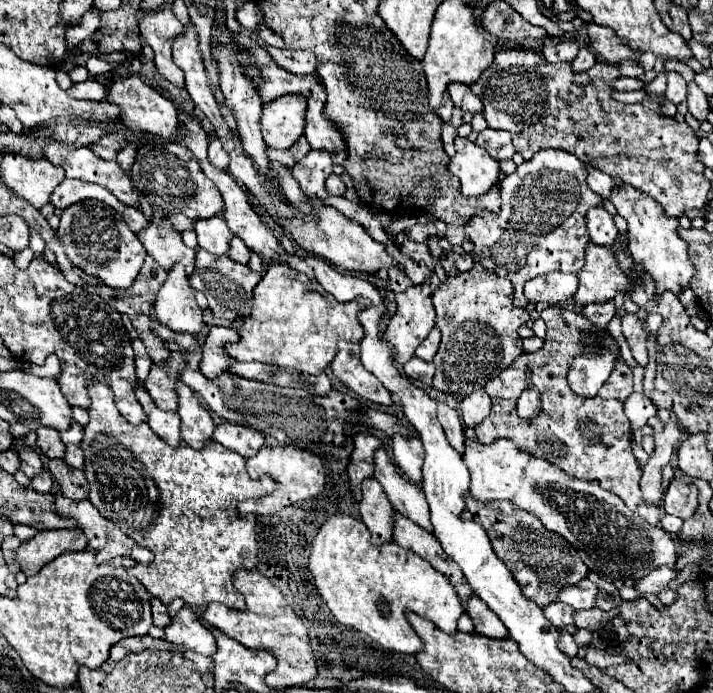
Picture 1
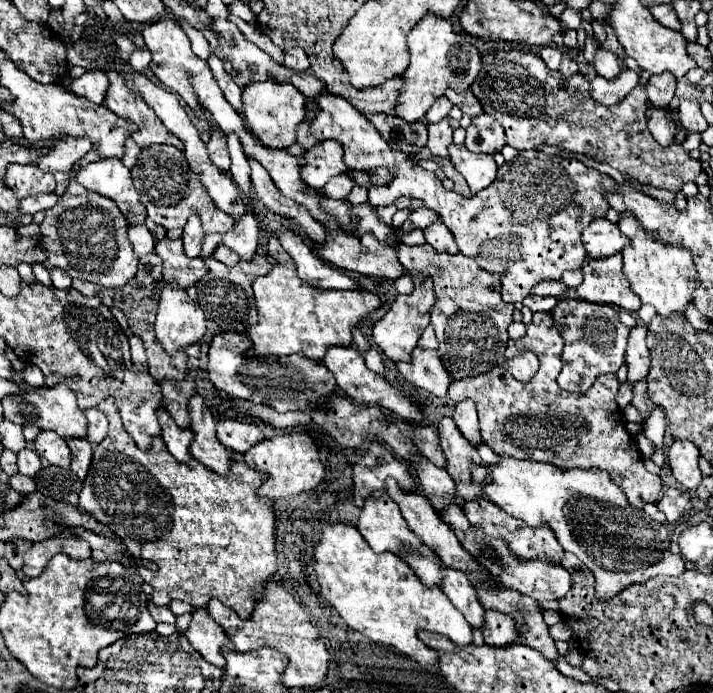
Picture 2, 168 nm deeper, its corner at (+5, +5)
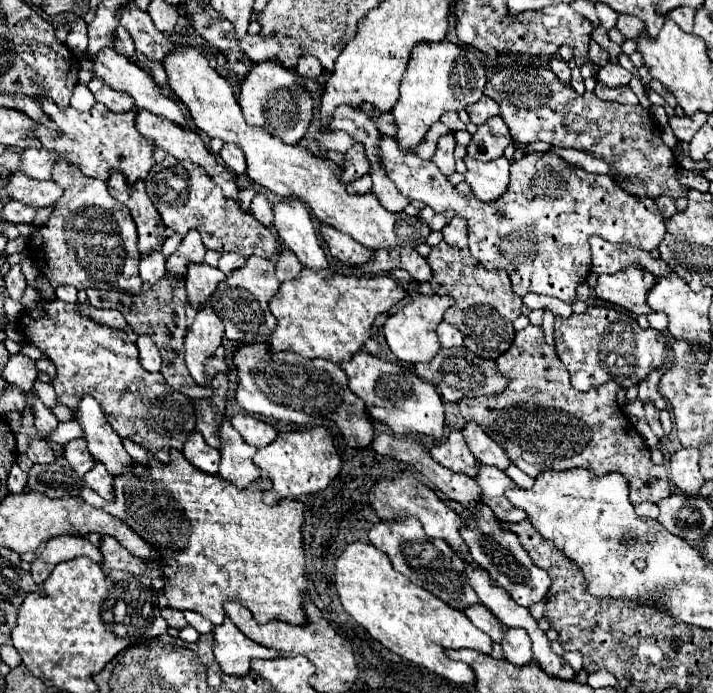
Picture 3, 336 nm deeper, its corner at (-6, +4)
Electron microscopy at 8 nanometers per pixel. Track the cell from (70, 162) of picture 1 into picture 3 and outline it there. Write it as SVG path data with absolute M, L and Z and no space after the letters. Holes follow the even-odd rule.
M113 172L107 186L109 186L111 196L131 210L131 216L137 224L137 234L139 234L139 242L137 242L139 252L151 254L155 250L161 250L161 244L167 238L165 226L153 202L147 198L145 184L137 182L135 186L129 186L123 174Z

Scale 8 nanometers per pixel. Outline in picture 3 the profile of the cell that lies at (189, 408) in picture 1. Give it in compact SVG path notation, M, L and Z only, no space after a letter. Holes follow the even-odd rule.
M229 420L221 424L221 468L219 476L237 488L247 488L253 480L259 478L259 470L253 464L253 454L257 452L255 446L243 442L241 434L231 426Z

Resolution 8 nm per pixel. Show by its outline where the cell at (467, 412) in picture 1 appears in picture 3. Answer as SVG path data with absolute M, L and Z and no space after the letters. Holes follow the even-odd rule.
M467 422L467 426L463 428L463 438L465 438L469 450L473 452L473 456L481 464L495 466L499 470L505 470L511 464L511 460L507 458L503 448L499 444L495 444L493 438L487 438L487 434L475 422Z

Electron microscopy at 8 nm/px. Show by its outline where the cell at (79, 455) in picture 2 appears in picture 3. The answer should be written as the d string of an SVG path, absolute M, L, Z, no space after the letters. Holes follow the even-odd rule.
M97 462L95 468L83 476L83 480L85 480L103 500L115 498L115 492L113 492L113 476L107 472L107 468L105 468L101 462Z

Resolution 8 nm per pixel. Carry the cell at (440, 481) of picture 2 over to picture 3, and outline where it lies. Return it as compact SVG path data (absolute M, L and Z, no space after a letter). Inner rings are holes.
M479 504L477 508L479 508L479 514L473 514L473 518L469 522L465 522L465 528L461 530L463 540L469 546L473 560L483 570L487 570L487 574L499 586L503 586L519 606L527 608L527 606L531 606L535 602L545 600L545 594L547 594L547 590L551 586L549 574L543 568L537 568L531 562L529 554L521 548L521 544L519 544L519 540L517 540L517 536L513 532L505 532L505 530L499 528L499 522L497 522L495 514L485 504L483 506Z

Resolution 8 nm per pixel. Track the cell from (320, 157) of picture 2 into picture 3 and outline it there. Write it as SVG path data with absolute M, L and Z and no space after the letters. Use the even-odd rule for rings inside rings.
M357 142L347 154L345 154L345 170L341 174L341 182L353 182L357 178L361 178L363 174L369 172L369 162L365 158L365 150L363 144Z

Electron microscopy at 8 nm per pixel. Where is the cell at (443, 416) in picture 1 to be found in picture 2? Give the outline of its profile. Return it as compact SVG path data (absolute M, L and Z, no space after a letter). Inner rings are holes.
M442 417L440 423L436 425L438 435L440 435L440 447L444 449L446 455L446 469L450 477L456 483L456 491L464 501L472 501L482 495L482 487L474 485L470 479L470 463L476 461L480 463L480 457L464 437L460 437L460 431L456 429L456 423L450 417Z

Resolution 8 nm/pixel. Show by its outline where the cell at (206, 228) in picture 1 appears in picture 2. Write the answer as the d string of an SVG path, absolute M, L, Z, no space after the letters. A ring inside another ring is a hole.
M192 215L188 219L188 223L184 225L182 241L184 241L184 251L186 251L188 257L200 257L200 253L202 253L202 241L204 241L204 229L202 229L200 217Z

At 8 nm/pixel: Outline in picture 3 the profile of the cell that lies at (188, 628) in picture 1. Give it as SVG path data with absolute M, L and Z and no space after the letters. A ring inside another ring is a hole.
M225 618L221 626L215 626L215 658L221 666L221 670L229 676L247 676L251 674L251 660L265 658L275 660L281 658L277 650L267 650L265 646L259 646L251 642L245 634L239 634L239 628Z

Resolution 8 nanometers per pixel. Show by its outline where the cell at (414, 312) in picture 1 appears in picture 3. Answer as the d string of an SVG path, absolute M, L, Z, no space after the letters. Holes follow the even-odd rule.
M417 296L413 302L409 302L407 306L403 306L399 312L395 312L393 316L387 318L385 326L383 326L383 334L385 340L391 348L391 352L409 364L417 364L417 362L431 362L431 358L435 358L435 354L441 348L441 342L437 338L437 326L443 320L443 312L447 310L447 306L453 304L453 298L447 296Z

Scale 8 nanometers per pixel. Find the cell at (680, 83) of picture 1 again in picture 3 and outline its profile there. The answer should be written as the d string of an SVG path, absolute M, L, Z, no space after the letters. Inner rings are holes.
M651 80L649 88L651 88L651 90L655 90L655 92L657 92L657 94L659 94L659 96L661 96L661 98L663 98L663 100L669 104L669 106L673 106L673 108L677 106L677 102L675 102L675 96L673 96L673 94L671 94L671 92L669 92L669 90L667 90L667 88L661 84L661 82L655 82L655 80Z

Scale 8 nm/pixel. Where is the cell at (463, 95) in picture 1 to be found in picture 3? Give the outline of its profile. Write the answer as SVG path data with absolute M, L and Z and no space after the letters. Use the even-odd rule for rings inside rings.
M483 96L477 104L469 106L467 108L467 114L471 116L471 122L475 126L481 126L483 122L487 122L491 116L497 116L499 114L499 104L487 96Z

